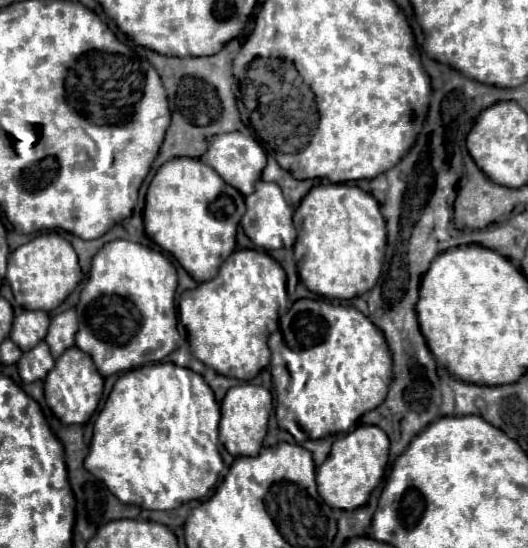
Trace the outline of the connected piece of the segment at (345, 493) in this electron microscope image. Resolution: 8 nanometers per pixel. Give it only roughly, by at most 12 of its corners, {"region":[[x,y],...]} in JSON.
{"region":[[360,424],[316,470],[332,508],[364,506],[384,478],[388,436]]}

